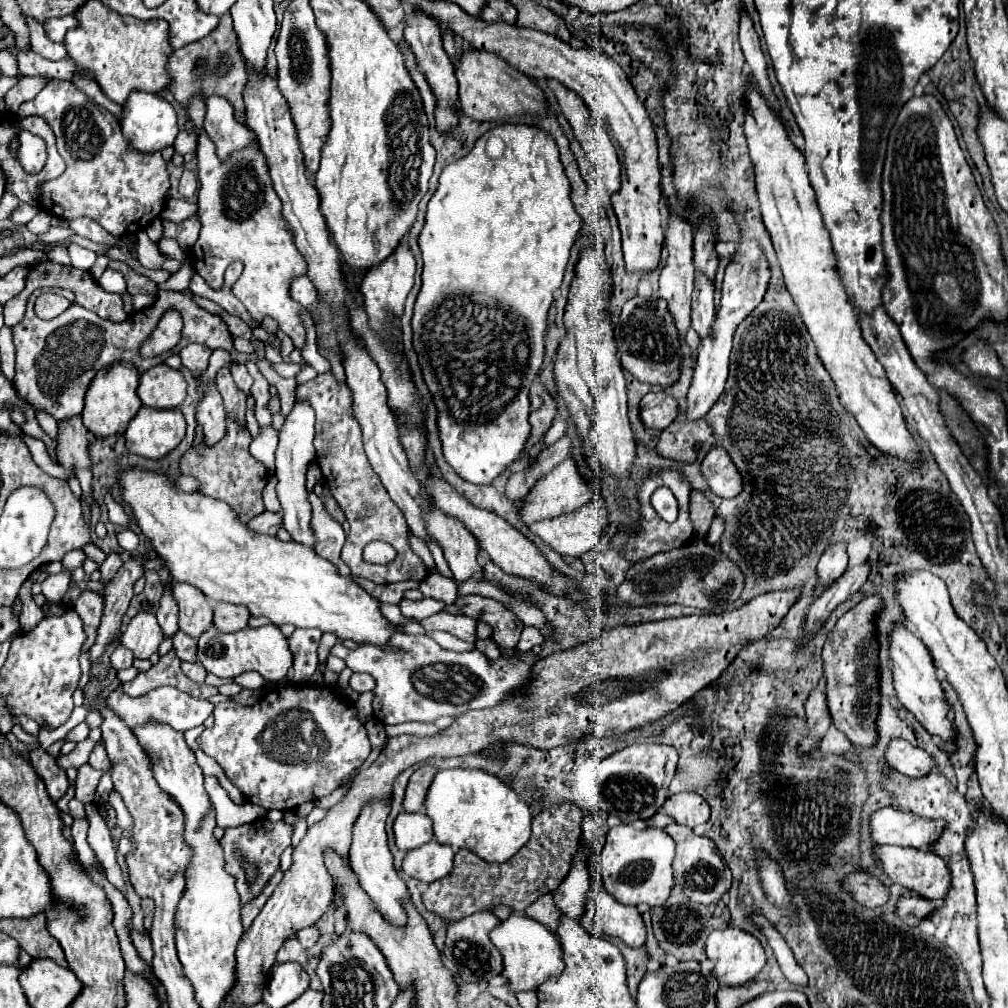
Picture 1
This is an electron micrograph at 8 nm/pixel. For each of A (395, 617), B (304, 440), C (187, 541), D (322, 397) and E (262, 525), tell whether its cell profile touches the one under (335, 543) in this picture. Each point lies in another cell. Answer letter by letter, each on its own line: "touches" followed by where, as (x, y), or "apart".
A: apart
B: touches (310, 519)
C: touches (332, 562)
D: touches (342, 557)
E: apart

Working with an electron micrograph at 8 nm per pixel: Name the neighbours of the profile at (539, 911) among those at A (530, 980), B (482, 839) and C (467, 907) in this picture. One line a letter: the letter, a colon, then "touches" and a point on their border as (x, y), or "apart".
A: touches (540, 922)
B: apart
C: touches (536, 900)

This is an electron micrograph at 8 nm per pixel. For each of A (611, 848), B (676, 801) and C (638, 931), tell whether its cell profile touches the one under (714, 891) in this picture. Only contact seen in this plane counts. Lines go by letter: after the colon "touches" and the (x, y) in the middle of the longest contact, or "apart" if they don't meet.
A: touches (675, 849)
B: touches (676, 821)
C: apart

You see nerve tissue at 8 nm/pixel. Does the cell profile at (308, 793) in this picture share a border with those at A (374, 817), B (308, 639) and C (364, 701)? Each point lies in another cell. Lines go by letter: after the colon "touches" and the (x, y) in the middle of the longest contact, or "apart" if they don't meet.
A: apart
B: touches (299, 683)
C: touches (357, 714)

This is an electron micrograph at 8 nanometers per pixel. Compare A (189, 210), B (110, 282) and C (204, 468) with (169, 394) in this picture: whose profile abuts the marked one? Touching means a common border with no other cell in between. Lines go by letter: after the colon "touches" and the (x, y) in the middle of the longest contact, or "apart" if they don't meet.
A: apart
B: apart
C: apart

